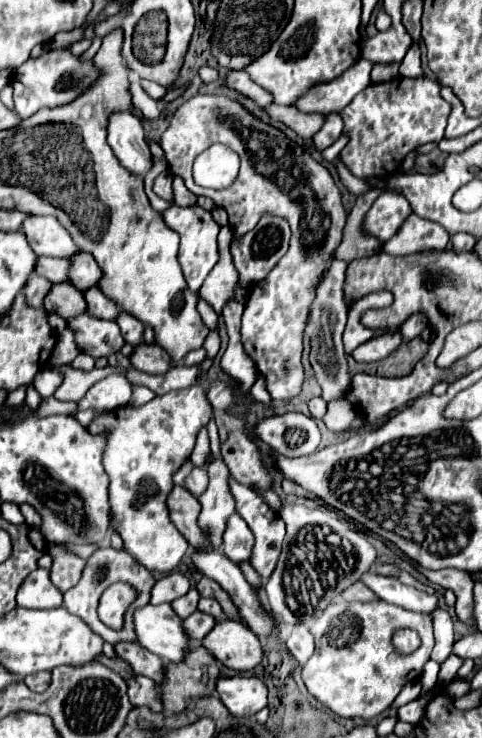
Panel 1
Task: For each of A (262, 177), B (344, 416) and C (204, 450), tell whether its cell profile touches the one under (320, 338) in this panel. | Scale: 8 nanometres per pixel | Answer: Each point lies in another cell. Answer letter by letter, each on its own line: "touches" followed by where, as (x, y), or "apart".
A: touches (314, 297)
B: touches (335, 398)
C: apart

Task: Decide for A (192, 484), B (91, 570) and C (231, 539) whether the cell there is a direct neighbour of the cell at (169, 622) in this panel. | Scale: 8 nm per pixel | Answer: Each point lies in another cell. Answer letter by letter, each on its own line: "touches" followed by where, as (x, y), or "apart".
A: apart
B: touches (133, 622)
C: apart

